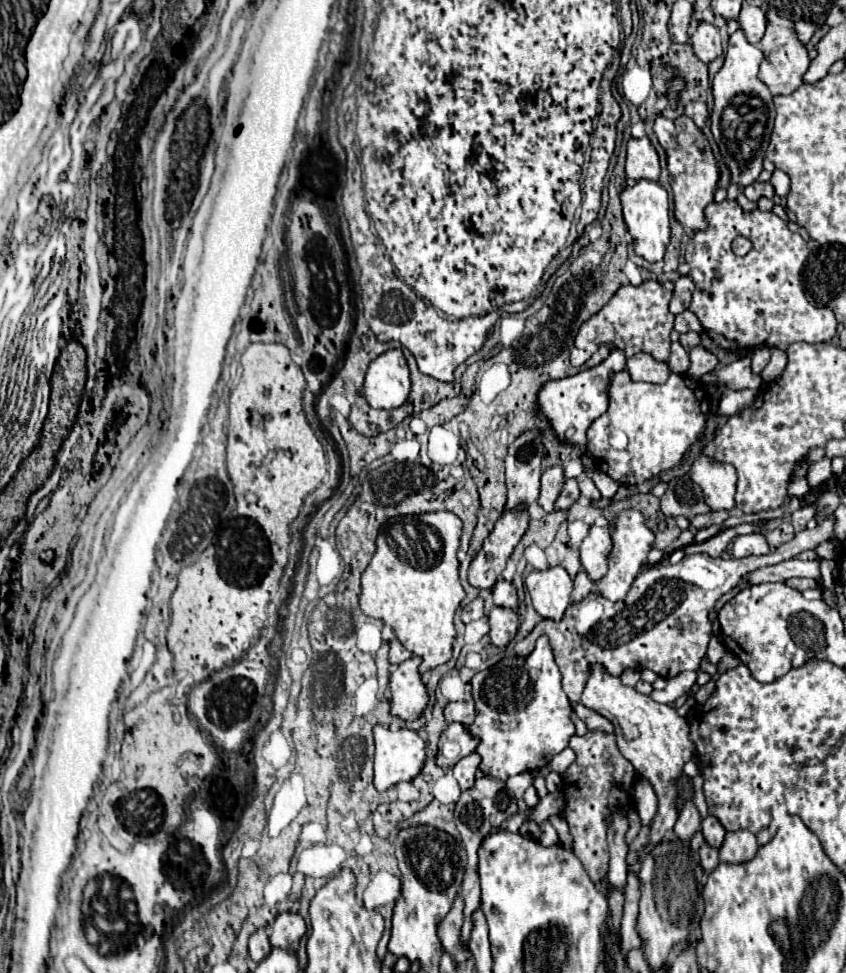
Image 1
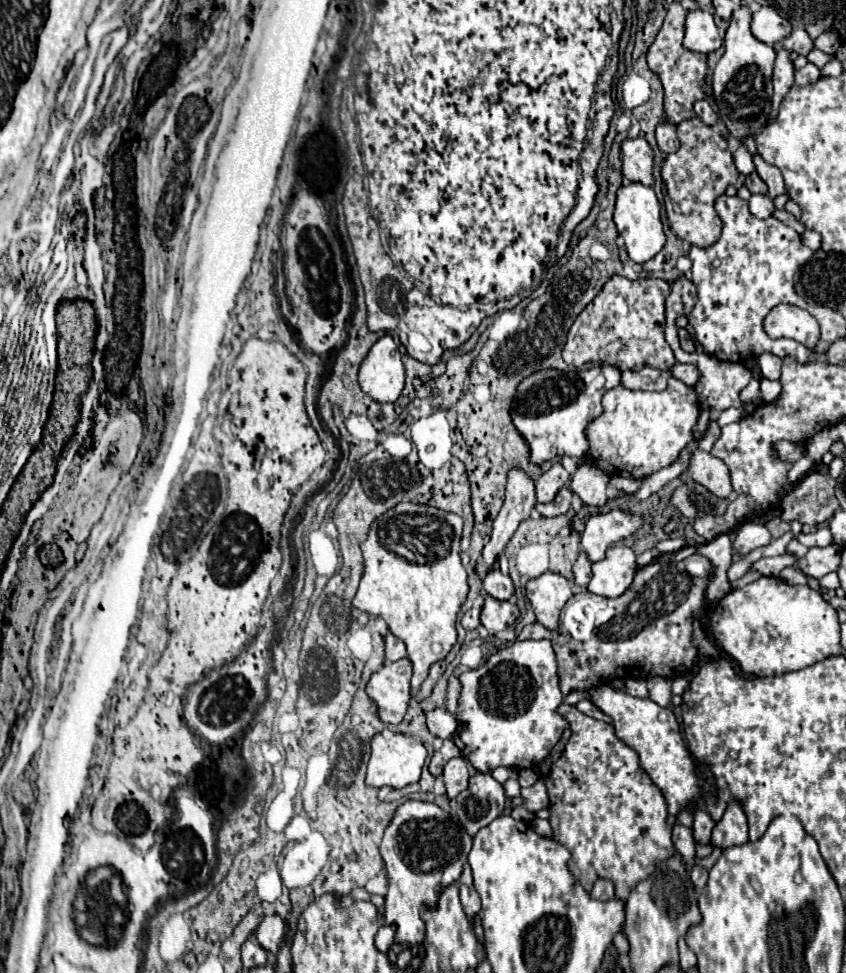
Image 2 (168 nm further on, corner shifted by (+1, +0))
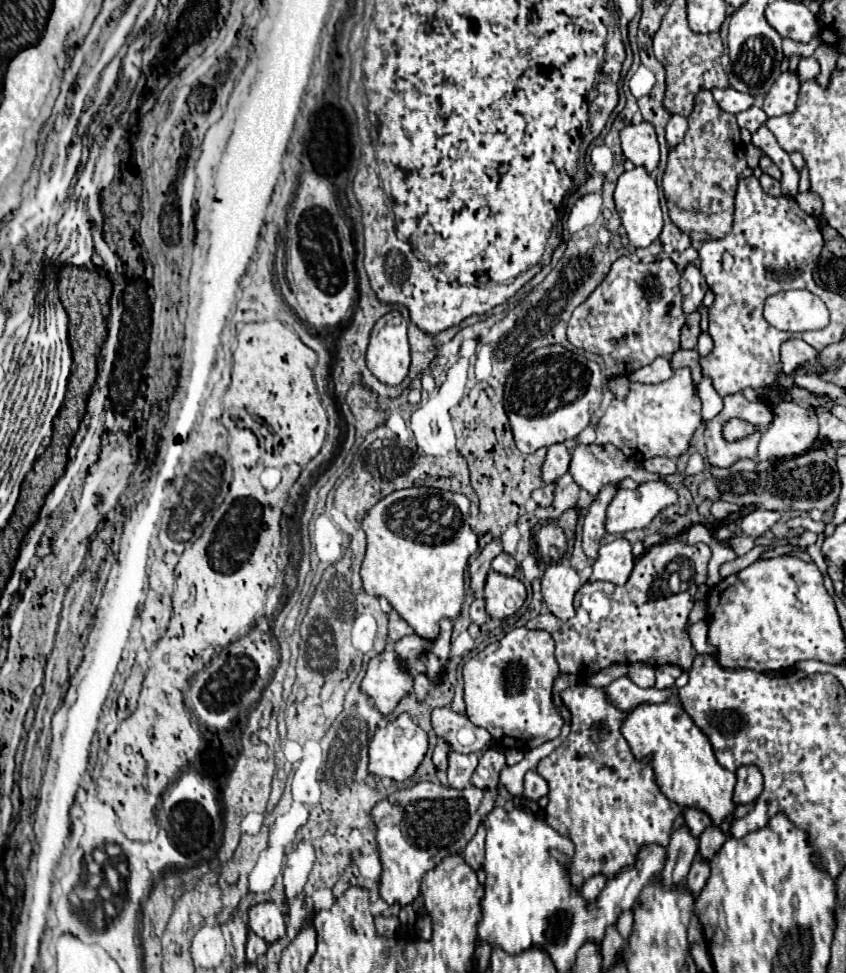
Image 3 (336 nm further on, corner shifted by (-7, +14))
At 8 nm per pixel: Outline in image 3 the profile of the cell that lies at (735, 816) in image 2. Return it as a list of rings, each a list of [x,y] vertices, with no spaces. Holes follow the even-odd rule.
[[[742,765],[736,769],[738,785],[734,791],[736,803],[750,803],[762,793],[762,773],[756,765]]]

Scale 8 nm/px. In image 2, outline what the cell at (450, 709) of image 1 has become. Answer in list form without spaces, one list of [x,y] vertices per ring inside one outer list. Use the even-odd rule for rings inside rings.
[[[434,709],[426,715],[426,719],[432,735],[442,739],[452,739],[458,747],[462,747],[462,741],[458,735],[458,719],[454,713],[450,713],[448,709]]]

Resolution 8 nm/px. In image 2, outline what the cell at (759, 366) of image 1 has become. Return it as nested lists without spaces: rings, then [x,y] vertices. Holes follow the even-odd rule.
[[[764,353],[758,357],[758,367],[762,377],[766,379],[778,379],[780,377],[780,369],[782,369],[782,359],[772,355],[772,353]]]

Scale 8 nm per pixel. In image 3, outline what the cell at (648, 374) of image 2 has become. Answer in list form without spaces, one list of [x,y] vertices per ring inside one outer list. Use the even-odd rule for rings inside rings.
[[[664,357],[654,359],[654,363],[634,371],[630,375],[630,381],[638,381],[638,383],[662,383],[666,379],[672,377],[672,369],[670,369],[670,361]]]

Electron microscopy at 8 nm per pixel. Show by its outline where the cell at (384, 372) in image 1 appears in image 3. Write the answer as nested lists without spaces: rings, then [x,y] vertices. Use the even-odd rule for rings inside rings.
[[[390,311],[376,321],[370,335],[366,365],[372,375],[386,385],[398,385],[408,375],[410,349],[406,319],[400,311]]]

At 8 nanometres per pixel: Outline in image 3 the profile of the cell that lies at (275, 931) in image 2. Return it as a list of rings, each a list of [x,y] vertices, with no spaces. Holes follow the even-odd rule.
[[[258,903],[248,911],[248,929],[266,943],[274,943],[286,935],[286,917],[276,903]]]

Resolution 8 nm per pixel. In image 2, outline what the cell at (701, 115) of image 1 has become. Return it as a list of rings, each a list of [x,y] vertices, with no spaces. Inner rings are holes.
[[[696,101],[696,103],[694,103],[694,111],[696,111],[696,115],[698,115],[706,125],[714,125],[716,119],[718,119],[708,101]]]

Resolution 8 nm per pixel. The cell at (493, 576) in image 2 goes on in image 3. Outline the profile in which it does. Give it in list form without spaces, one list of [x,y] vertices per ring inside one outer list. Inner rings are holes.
[[[500,553],[500,555],[496,555],[494,561],[492,561],[492,569],[498,571],[498,573],[502,573],[502,575],[514,575],[516,567],[518,567],[518,563],[516,563],[514,557],[508,555],[508,553]]]

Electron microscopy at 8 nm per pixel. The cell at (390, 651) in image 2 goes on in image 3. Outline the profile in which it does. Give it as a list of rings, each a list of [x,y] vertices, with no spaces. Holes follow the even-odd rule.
[[[392,609],[390,611],[390,621],[388,621],[388,637],[390,641],[398,641],[402,639],[404,635],[410,635],[412,633],[412,627]]]

